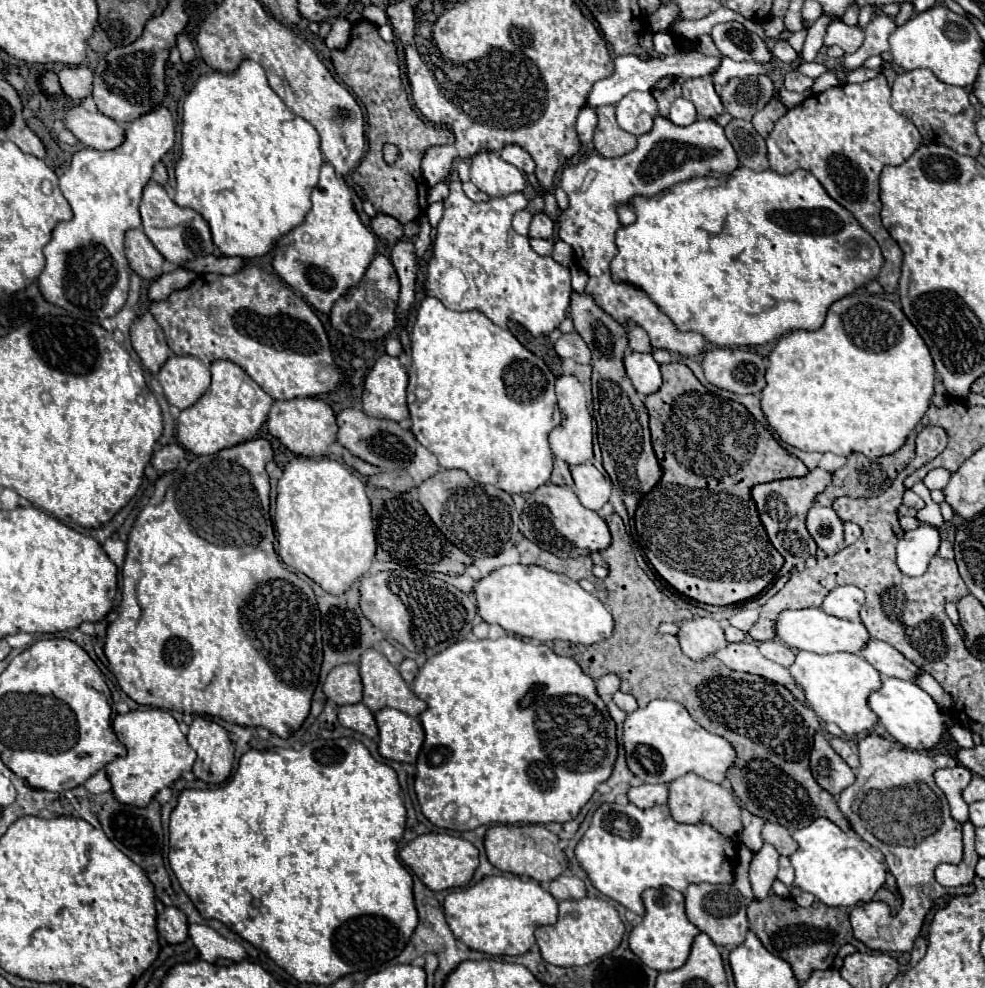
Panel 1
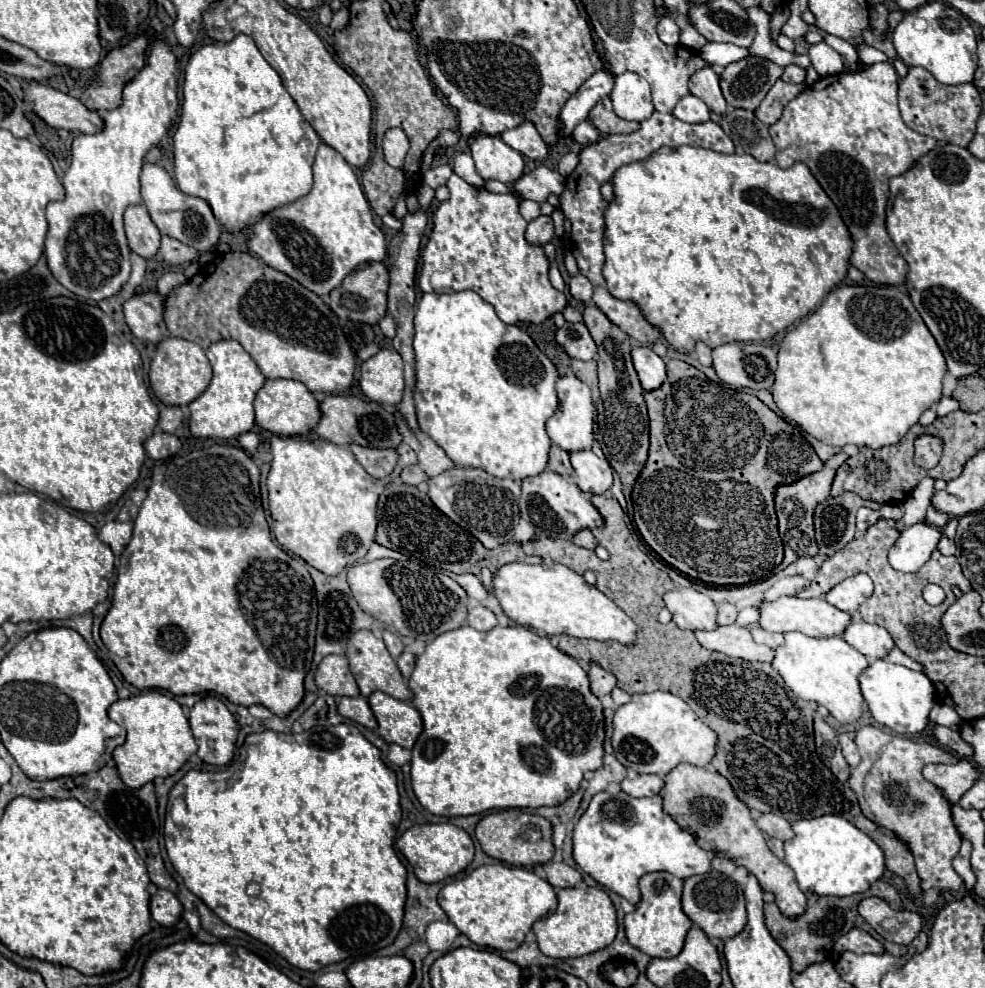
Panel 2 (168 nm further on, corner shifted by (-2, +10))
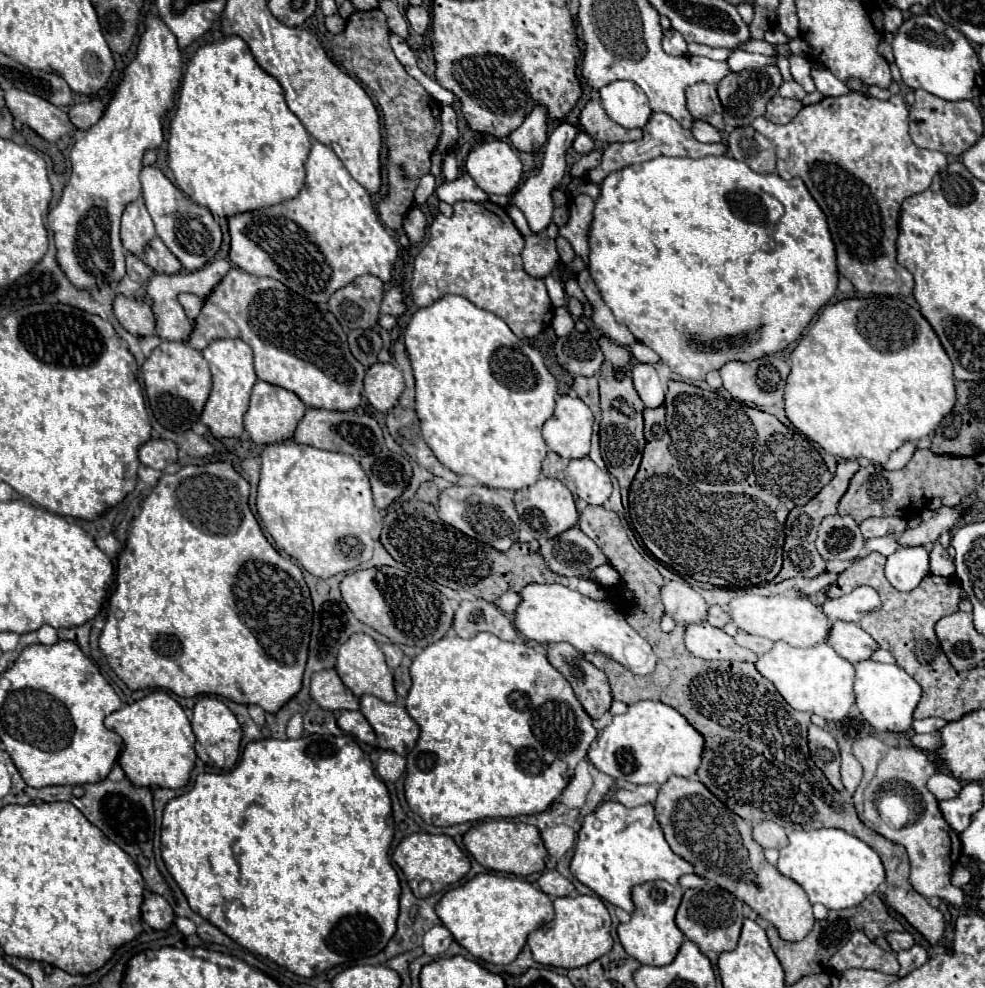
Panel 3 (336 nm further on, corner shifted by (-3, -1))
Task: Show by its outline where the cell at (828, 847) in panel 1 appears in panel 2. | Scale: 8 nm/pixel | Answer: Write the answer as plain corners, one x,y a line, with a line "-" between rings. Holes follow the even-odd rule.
826,814
800,820
792,828
796,836
784,844
784,860
794,870
798,886
804,892
810,890
824,896
852,896
866,892
886,870
880,846
842,816

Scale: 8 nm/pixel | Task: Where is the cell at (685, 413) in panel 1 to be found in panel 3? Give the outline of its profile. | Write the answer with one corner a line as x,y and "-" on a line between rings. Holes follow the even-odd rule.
671,381
669,383
669,391
665,397
665,413
667,415
665,415
665,423
663,423
661,411
657,411
657,409
645,409
643,411
647,445
643,451
641,467
639,467
639,471
631,483
631,489
629,489
631,523
633,523
635,531
639,533
643,545
647,547
647,551
657,561
661,561
671,571
675,571
677,575
681,575
683,579
687,579
691,583
711,583
711,585
725,587
725,589
743,589
743,587
753,587
753,585
761,585
761,583
771,581
781,569
781,553
783,553
783,541
785,541
785,519
787,519
789,511
793,507
809,503
833,479
823,457
809,443
807,437
785,427
777,417
773,417
765,411
753,409
753,407
747,407
739,401
727,399
721,393
699,389
699,387
693,387
689,383
683,383
683,381

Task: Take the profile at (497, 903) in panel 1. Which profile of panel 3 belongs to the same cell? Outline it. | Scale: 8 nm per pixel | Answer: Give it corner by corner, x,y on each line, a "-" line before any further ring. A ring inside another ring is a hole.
479,873
467,883
449,889
435,905
441,923
451,931
455,941
473,957
485,963
513,963
523,949
527,935
553,921
551,899
535,885
497,873

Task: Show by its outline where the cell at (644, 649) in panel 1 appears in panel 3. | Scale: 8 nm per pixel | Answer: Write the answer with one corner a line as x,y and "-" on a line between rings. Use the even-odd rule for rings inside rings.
589,505
579,517
579,527
589,533
589,537
593,537
593,541
607,555
609,563
621,575
621,585
635,593
635,599
625,607
625,617
631,627
649,641
655,655
659,657
657,669
651,675
639,677
607,655
587,653
585,659
609,677
613,699
627,705
651,699
677,709
705,739
701,755
703,759
697,769
699,781
741,819
749,823
771,819
787,831
837,827
869,843
885,867
887,903
897,913
901,913
931,945
943,945
947,953
951,953
953,949
943,937
945,919
941,911
931,907
927,899
919,895
909,883
911,867
907,851
863,825
855,813
853,803
845,795
837,793
821,769
811,761
807,747
807,723
811,715
789,707
773,683
767,681
753,667
753,663
697,659
685,649
681,625
677,625
671,633
663,633
659,629
661,615
665,613
659,599
659,587
665,583
665,579
631,545
623,521
617,513

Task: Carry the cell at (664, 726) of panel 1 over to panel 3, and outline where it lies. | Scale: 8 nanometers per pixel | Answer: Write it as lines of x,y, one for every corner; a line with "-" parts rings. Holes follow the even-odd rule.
639,701
629,705
623,715
613,717
613,721
601,731
595,745
589,749
587,759
613,779
625,779
635,785
661,785
671,775
695,775
697,767
701,765
703,743
701,733
697,733
673,707
659,701

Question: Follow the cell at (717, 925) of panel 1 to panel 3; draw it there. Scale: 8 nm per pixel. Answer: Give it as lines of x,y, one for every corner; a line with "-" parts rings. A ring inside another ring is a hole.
707,883
705,887
687,889
683,893
683,901
675,915
675,923
683,931
685,939
693,941
701,949
701,953
733,951
737,947
737,939
741,933
743,901
739,901
729,891
717,887
715,883

